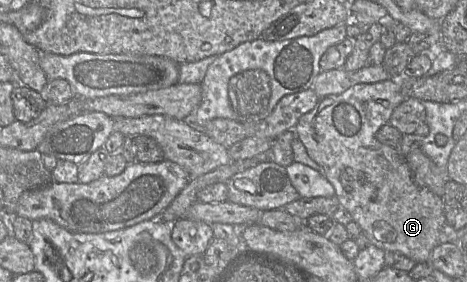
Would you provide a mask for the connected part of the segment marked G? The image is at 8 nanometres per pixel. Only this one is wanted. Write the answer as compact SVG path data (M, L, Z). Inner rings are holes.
M400 79L354 84L341 94L319 98L315 107L299 118L294 131L309 157L324 169L341 207L351 214L370 244L385 252L399 252L416 263L430 262L431 253L439 244L440 232L446 224L443 198L414 181L398 148L382 144L376 138L377 131L389 123L393 110L404 100Z

